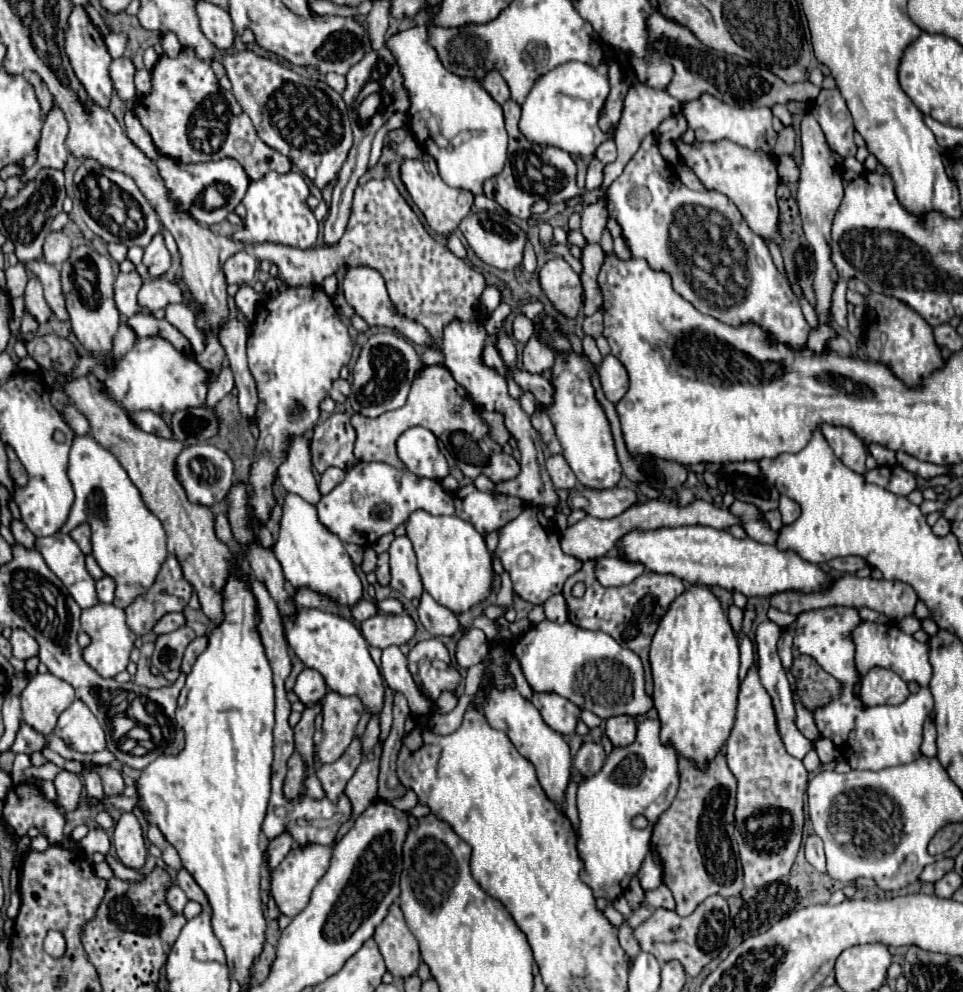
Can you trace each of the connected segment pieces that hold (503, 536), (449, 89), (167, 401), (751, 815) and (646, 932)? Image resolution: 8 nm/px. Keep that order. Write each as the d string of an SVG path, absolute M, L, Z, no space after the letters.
M527 506L515 520L505 524L499 530L499 546L495 556L501 558L503 568L509 572L513 582L513 592L531 604L543 604L551 596L563 590L565 580L581 568L581 562L573 556L567 556L559 546L559 532L553 530L553 524L543 516L541 508Z
M413 26L401 30L385 40L385 46L391 50L395 62L399 64L403 86L409 94L409 112L407 112L407 126L413 132L415 140L419 142L421 150L435 158L439 174L447 186L469 190L473 196L483 194L483 182L501 174L507 158L507 132L503 124L503 110L501 106L481 88L477 80L461 80L459 76L445 72L441 66L435 50L427 42L427 26Z
M137 338L133 348L119 360L117 368L105 378L103 384L109 396L129 414L141 410L173 414L177 410L205 404L209 374L193 356L181 354L171 342L165 342L165 338Z
M751 668L739 688L737 720L723 750L733 776L737 778L735 840L745 874L745 886L767 886L789 874L801 846L803 802L807 770L793 758L777 732L775 712L767 690L761 686L757 668Z
M715 894L715 896L709 896L705 902L701 902L695 908L695 912L687 918L681 918L673 910L657 908L649 920L645 920L639 928L635 928L635 938L641 950L653 954L661 964L669 960L679 960L687 976L697 976L723 950L725 938L729 932L729 922L731 922L731 916L729 916L727 900Z

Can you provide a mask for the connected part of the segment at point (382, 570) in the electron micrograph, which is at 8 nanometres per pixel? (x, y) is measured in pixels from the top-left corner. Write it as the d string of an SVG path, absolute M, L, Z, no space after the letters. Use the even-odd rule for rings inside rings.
M387 552L379 554L375 574L377 574L377 580L379 580L379 584L381 584L381 586L387 586L387 584L389 584L391 574L389 574L389 554L387 554Z

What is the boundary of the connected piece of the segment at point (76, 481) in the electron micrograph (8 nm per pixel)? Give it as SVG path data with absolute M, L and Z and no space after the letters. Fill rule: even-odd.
M75 436L69 454L69 480L75 490L75 502L61 530L71 532L79 524L89 524L93 558L101 570L117 584L113 604L127 608L137 596L153 586L165 558L165 530L159 518L145 506L141 492L129 480L117 458L97 444L91 436Z

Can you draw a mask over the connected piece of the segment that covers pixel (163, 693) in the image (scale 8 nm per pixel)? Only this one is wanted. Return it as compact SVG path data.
M181 672L180 676L171 684L171 686L165 686L165 688L157 688L157 690L151 690L151 700L153 702L157 702L163 710L165 710L165 714L171 720L174 719L175 711L177 709L177 696L179 696L179 692L181 692L181 688L183 688L183 684L186 681L186 674Z

